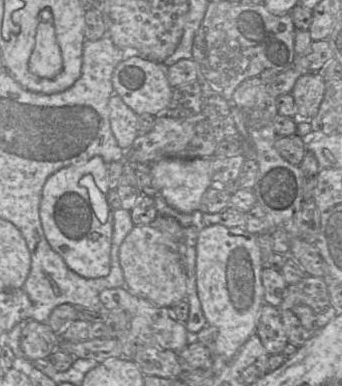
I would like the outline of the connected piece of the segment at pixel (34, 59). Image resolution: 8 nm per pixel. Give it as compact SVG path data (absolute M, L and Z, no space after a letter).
M43 21L38 24L28 67L32 74L42 78L53 78L61 72L62 53L53 24Z

